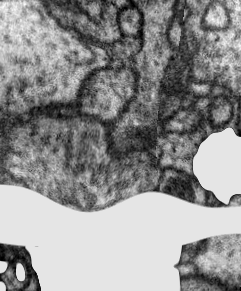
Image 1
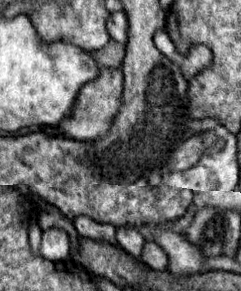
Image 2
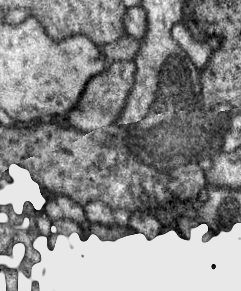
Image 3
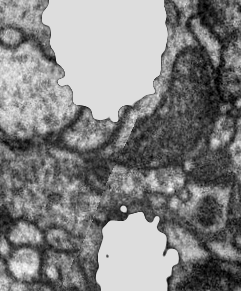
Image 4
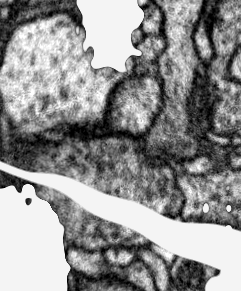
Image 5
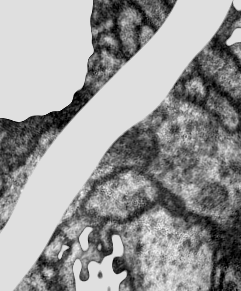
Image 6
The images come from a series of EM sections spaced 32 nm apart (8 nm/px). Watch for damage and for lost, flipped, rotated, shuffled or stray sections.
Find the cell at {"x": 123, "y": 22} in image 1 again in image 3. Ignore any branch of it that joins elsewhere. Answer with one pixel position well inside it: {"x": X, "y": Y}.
{"x": 135, "y": 19}

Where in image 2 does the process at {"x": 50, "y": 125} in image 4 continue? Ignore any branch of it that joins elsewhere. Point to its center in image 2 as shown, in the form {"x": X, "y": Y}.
{"x": 4, "y": 75}

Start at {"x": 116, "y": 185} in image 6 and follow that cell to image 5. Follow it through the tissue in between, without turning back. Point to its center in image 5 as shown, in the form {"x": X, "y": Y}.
{"x": 133, "y": 108}

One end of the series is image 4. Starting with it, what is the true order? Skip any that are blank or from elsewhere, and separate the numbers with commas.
4, 3, 2, 6, 1, 5

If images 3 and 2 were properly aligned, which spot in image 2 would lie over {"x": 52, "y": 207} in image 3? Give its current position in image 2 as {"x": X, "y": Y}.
{"x": 44, "y": 217}

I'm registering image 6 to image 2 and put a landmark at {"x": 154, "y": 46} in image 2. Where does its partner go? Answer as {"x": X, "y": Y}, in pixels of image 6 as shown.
{"x": 5, "y": 183}

